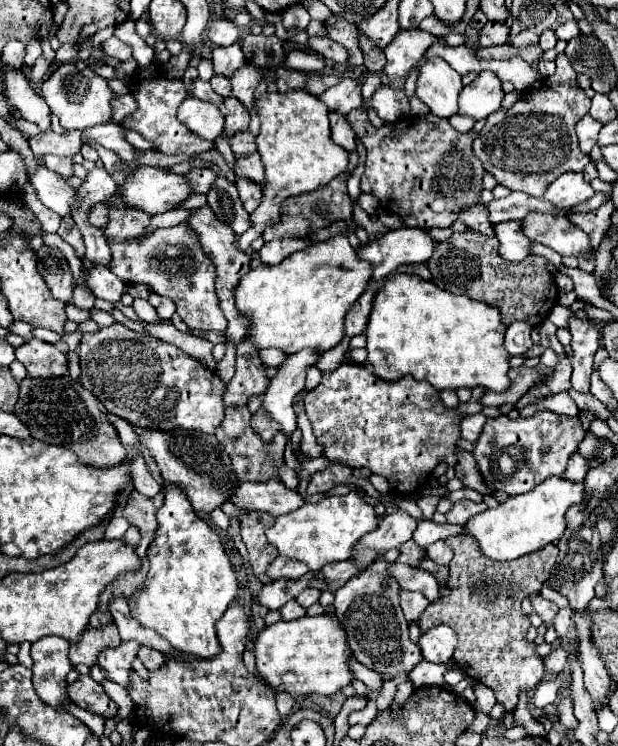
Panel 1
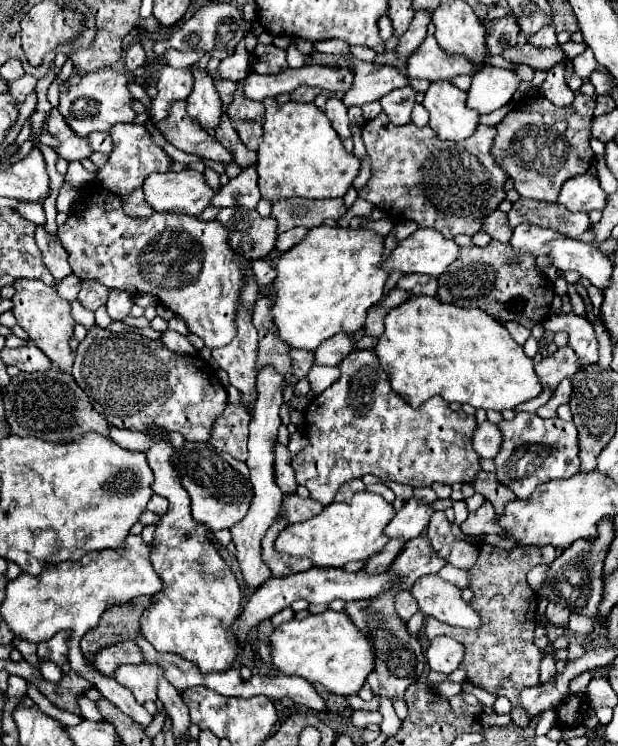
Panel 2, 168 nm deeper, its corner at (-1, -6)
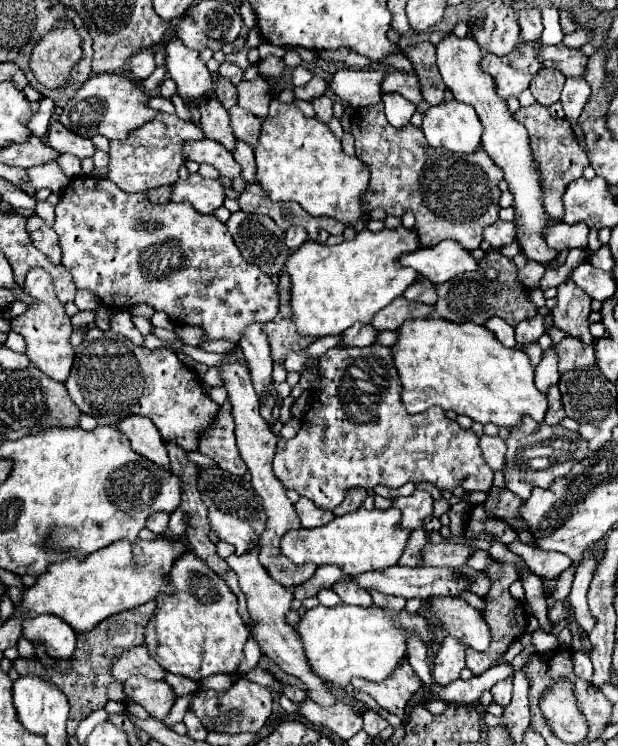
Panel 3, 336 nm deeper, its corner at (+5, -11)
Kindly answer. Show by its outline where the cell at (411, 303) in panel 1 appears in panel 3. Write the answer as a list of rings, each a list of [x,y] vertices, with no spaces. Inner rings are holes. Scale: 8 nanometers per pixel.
[[[441,318],[407,320],[399,328],[399,342],[393,346],[393,350],[395,368],[403,384],[401,400],[409,414],[419,414],[431,406],[439,406],[443,410],[453,410],[455,414],[465,414],[481,424],[493,422],[499,428],[519,426],[523,416],[531,416],[539,424],[545,420],[547,396],[533,384],[533,366],[529,362],[529,356],[517,348],[505,348],[485,326],[453,324]]]

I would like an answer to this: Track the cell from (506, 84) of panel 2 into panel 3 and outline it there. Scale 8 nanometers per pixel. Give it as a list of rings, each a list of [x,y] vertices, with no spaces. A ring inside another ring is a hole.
[[[537,42],[519,44],[509,56],[483,56],[481,68],[497,80],[499,96],[507,100],[509,96],[519,96],[523,90],[529,88],[533,72],[537,74],[543,68],[537,58],[537,48]]]

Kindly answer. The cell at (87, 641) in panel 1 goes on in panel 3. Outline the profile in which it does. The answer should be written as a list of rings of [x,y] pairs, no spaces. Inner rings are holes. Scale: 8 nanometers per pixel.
[[[137,646],[123,652],[119,660],[115,660],[113,664],[113,676],[119,682],[125,682],[129,676],[135,676],[135,674],[143,674],[151,680],[163,680],[167,672],[153,658],[149,660],[149,652],[145,646]]]

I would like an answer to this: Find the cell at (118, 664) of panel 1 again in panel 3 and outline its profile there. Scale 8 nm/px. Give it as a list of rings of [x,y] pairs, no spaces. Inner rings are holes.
[[[131,676],[125,682],[125,694],[131,696],[133,702],[141,704],[157,720],[163,720],[175,704],[173,688],[169,688],[167,682],[149,680],[145,676]]]

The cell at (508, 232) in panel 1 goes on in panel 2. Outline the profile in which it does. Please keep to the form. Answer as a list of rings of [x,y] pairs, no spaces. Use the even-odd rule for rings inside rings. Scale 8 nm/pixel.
[[[519,225],[513,229],[513,237],[509,241],[511,249],[517,253],[533,253],[535,257],[545,255],[549,249],[545,247],[547,241],[557,239],[559,233],[543,227],[531,227],[531,225]]]

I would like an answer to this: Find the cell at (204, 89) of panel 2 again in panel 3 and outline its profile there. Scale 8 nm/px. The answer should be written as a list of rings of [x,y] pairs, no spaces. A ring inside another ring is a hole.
[[[177,38],[167,44],[167,72],[175,80],[177,94],[185,102],[201,104],[207,100],[207,92],[213,92],[211,74],[199,58],[199,52],[191,52]]]

